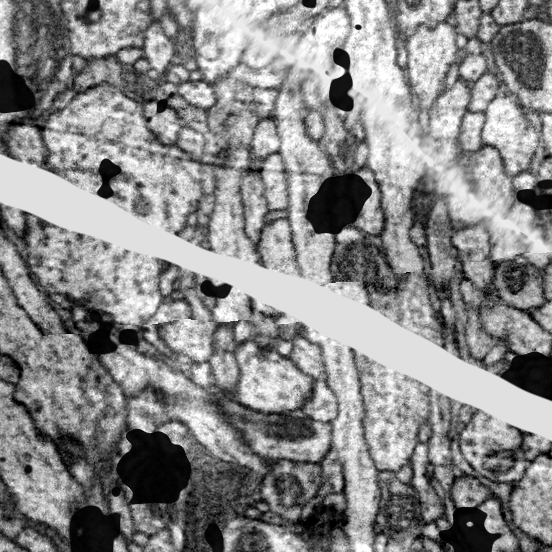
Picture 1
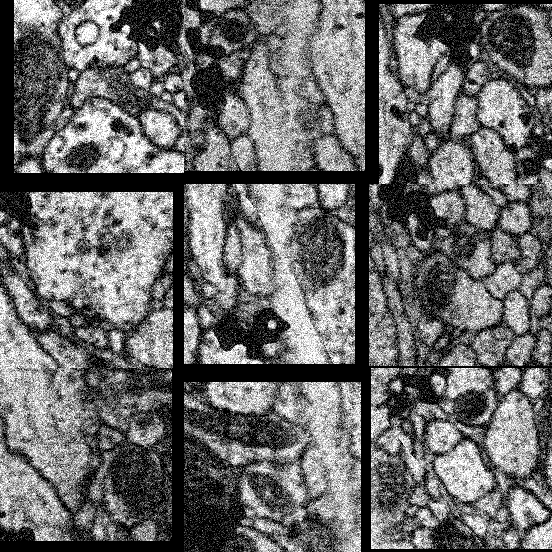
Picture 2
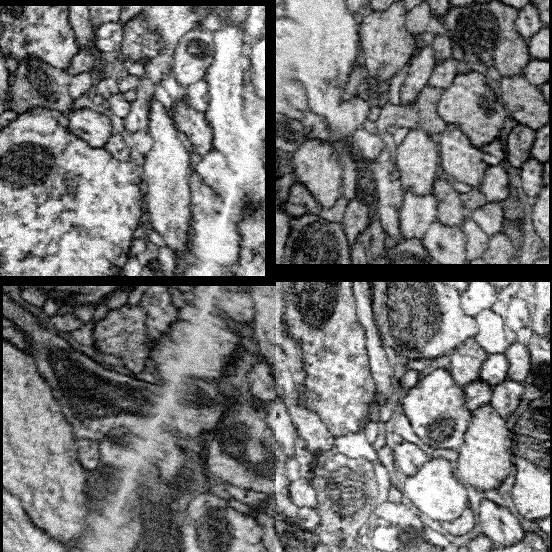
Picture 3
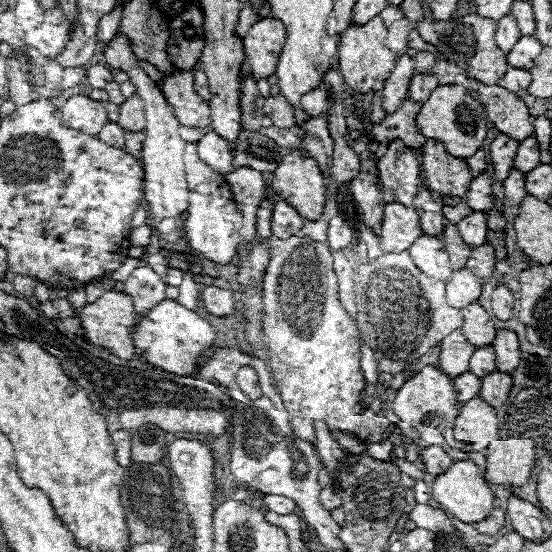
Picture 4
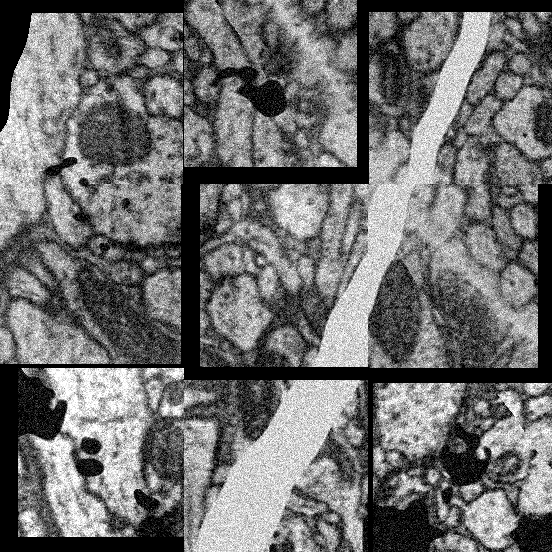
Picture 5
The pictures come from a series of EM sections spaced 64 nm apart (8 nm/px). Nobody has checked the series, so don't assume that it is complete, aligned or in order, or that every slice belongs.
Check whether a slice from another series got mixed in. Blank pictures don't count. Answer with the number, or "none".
none

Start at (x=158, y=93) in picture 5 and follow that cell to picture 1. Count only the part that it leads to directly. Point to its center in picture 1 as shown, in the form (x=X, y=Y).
(x=163, y=122)

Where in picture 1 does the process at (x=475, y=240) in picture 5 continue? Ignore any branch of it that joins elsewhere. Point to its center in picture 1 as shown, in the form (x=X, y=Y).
(x=519, y=283)

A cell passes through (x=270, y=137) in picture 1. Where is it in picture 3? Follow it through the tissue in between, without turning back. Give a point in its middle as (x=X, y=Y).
(x=194, y=124)

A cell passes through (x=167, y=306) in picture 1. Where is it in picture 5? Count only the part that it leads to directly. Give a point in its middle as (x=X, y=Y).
(x=167, y=294)

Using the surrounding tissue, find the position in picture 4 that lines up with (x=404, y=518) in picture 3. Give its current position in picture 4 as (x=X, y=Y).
(x=436, y=522)

